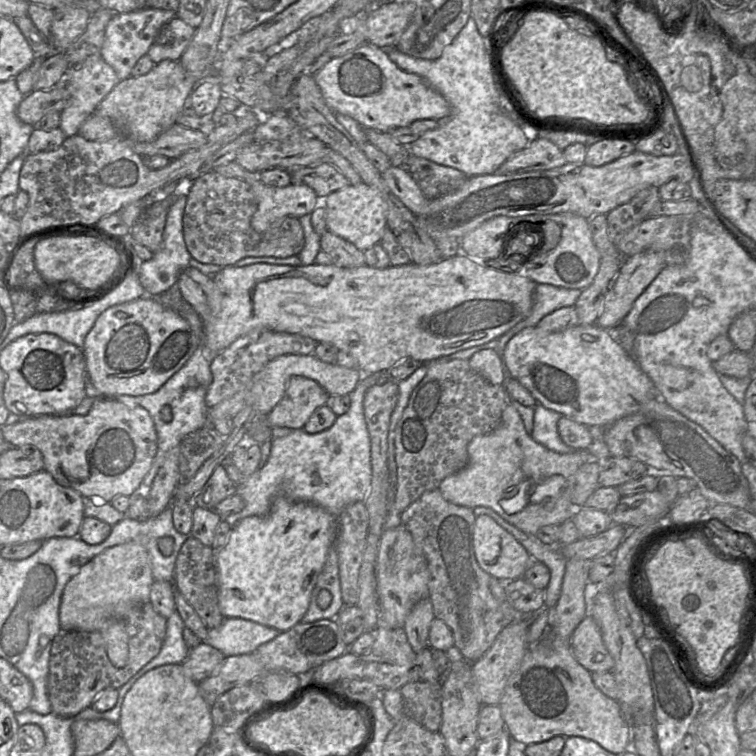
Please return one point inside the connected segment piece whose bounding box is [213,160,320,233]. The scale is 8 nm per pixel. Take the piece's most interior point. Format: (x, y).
(273, 203)

